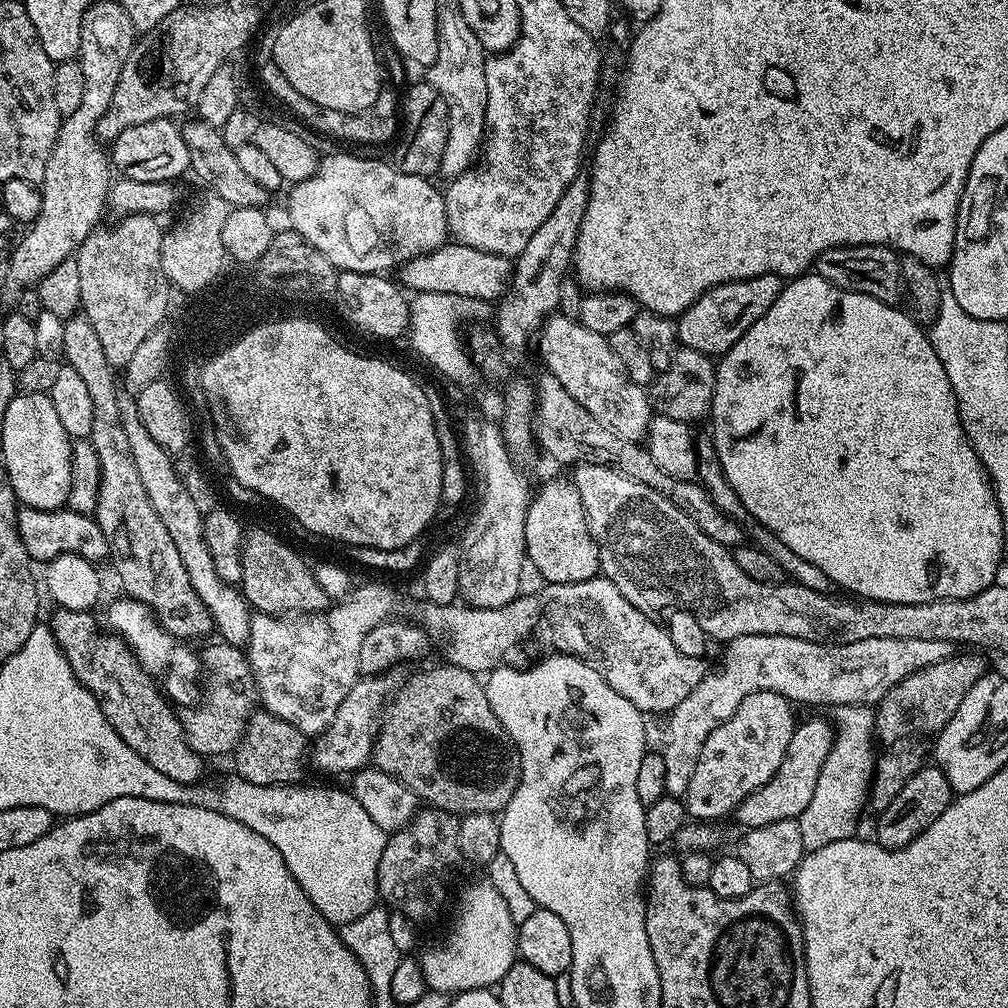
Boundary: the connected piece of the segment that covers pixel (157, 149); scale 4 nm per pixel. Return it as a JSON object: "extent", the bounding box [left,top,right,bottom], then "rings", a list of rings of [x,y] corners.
{"extent":[110,119,190,182],"rings":[[[175,119],[142,122],[142,126],[130,126],[118,134],[118,138],[110,144],[110,164],[113,169],[120,171],[119,175],[134,182],[176,182],[179,176],[189,171],[190,157],[184,141],[181,125]]]}

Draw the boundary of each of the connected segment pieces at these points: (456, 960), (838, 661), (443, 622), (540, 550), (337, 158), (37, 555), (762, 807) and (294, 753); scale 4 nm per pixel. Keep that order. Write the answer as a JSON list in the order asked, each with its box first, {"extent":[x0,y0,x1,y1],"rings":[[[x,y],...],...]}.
[{"extent":[418,878,518,994],"rings":[[[480,878],[480,880],[470,881],[468,889],[460,896],[460,909],[457,910],[456,917],[452,920],[452,929],[449,930],[448,937],[437,948],[419,953],[418,959],[425,985],[431,990],[445,994],[469,992],[471,988],[477,987],[478,982],[483,982],[488,986],[499,985],[506,970],[510,970],[510,966],[517,963],[517,931],[518,925],[514,922],[514,918],[510,918],[510,910],[506,906],[506,901],[503,900],[502,894],[498,894],[498,890],[494,890],[489,880]]]},{"extent":[662,634,953,798],"rings":[[[750,634],[739,636],[727,641],[724,657],[717,668],[709,667],[704,673],[702,682],[674,706],[674,710],[667,717],[668,741],[662,747],[662,755],[666,762],[666,793],[669,796],[683,798],[690,786],[690,777],[698,767],[698,754],[702,754],[702,746],[706,738],[710,738],[710,730],[714,730],[738,706],[742,706],[742,698],[755,692],[777,692],[782,694],[793,705],[799,704],[828,704],[839,706],[842,704],[866,704],[875,706],[881,698],[910,674],[922,670],[926,666],[934,666],[934,662],[942,662],[947,656],[953,655],[953,645],[941,640],[930,638],[862,638],[862,642],[849,644],[819,644],[802,638],[789,636],[767,636],[766,634]]]},{"extent":[419,594,548,674],"rings":[[[521,594],[501,608],[474,608],[463,603],[425,603],[419,623],[433,641],[444,643],[447,663],[467,672],[487,674],[505,664],[515,665],[524,656],[524,639],[540,624],[548,600],[544,596]]]},{"extent":[524,479,601,586],"rings":[[[571,479],[548,480],[537,492],[535,489],[528,502],[524,551],[527,563],[533,564],[552,586],[586,582],[601,575],[600,551],[587,525],[582,497]]]},{"extent":[288,152,449,273],"rings":[[[336,152],[319,161],[317,172],[310,179],[291,185],[288,192],[288,220],[291,231],[306,238],[310,246],[322,250],[337,270],[345,272],[383,273],[428,252],[438,250],[449,239],[444,193],[432,185],[431,179],[402,174],[391,163],[363,160],[348,152]]]},{"extent":[16,506,109,562],"rings":[[[67,506],[56,510],[17,507],[16,529],[22,538],[22,546],[26,546],[28,559],[33,562],[47,562],[61,554],[78,554],[87,560],[100,562],[103,556],[105,559],[109,555],[108,543],[96,519],[89,513],[74,512]]]},{"extent":[734,719,834,829],"rings":[[[827,719],[824,720],[797,723],[790,738],[790,746],[786,746],[786,758],[782,758],[782,766],[778,766],[770,782],[758,786],[754,794],[750,794],[737,806],[734,820],[741,824],[741,829],[770,826],[770,822],[796,820],[802,814],[802,810],[810,806],[810,797],[814,795],[818,774],[822,774],[822,762],[826,762],[826,754],[830,754],[832,749],[834,728]]]},{"extent":[234,710,306,785],"rings":[[[257,710],[244,727],[244,737],[234,749],[235,756],[235,775],[246,782],[295,785],[304,764],[306,768],[306,737],[303,732],[290,726],[290,722],[278,718],[272,712]]]}]

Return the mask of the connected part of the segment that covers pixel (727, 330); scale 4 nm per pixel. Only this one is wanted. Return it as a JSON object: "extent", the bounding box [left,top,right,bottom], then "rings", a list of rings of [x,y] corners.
{"extent":[676,274,785,358],"rings":[[[762,274],[745,280],[735,280],[706,290],[676,320],[676,338],[683,347],[719,358],[774,306],[785,281],[774,274]]]}

